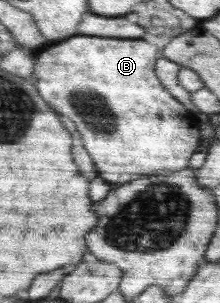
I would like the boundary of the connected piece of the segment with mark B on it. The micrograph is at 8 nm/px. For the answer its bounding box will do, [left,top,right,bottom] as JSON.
[33,35,202,187]

